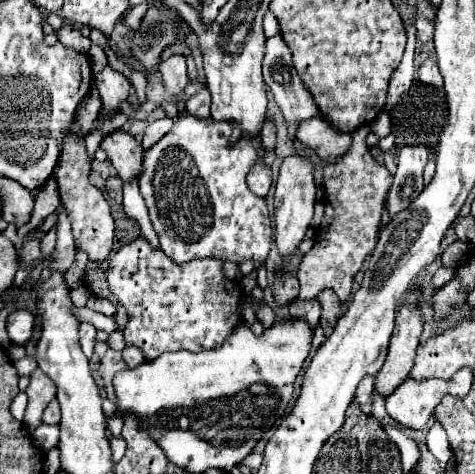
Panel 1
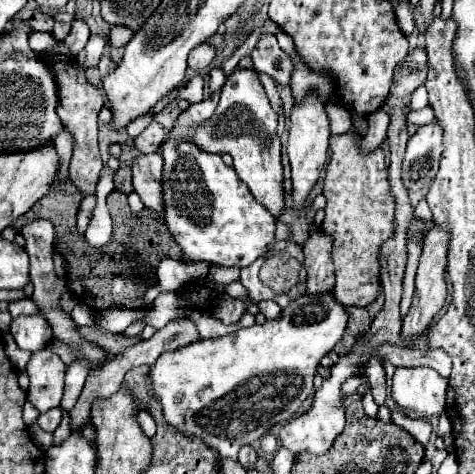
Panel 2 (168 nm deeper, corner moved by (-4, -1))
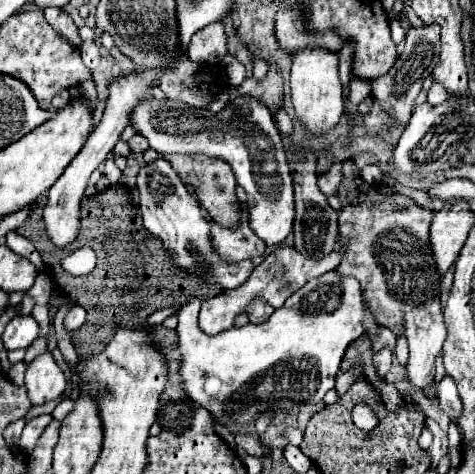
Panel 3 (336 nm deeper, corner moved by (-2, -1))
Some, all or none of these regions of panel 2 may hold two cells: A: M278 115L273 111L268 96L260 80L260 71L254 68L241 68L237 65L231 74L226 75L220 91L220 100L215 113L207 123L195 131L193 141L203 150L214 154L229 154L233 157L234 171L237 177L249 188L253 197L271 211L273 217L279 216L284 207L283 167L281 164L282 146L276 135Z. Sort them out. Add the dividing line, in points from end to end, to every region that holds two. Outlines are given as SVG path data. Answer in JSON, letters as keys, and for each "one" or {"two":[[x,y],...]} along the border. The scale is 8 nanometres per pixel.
{"A":"one"}

